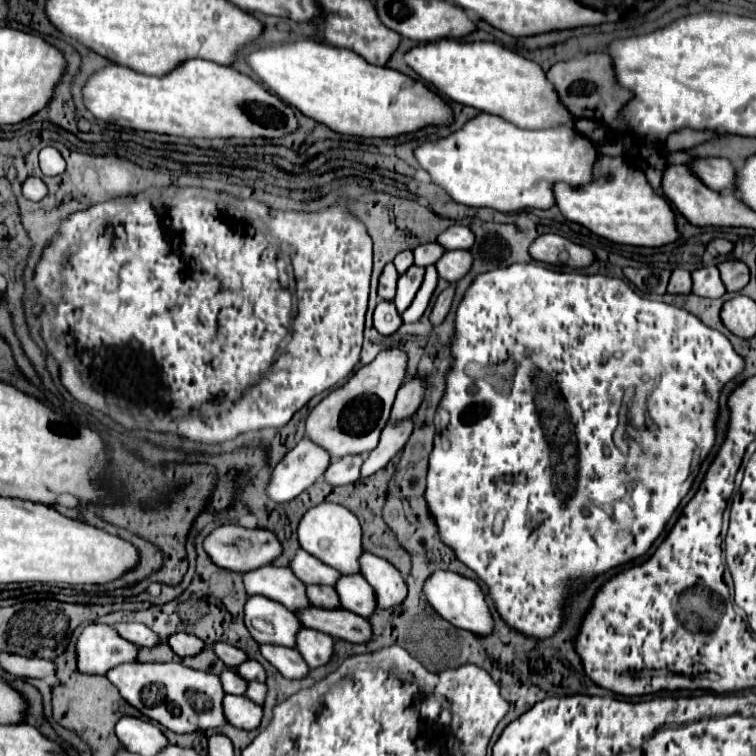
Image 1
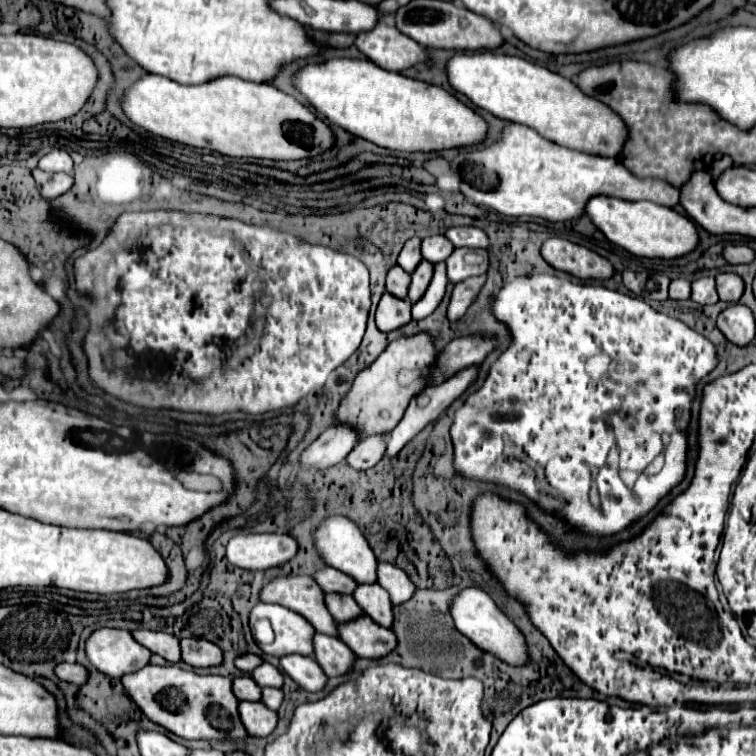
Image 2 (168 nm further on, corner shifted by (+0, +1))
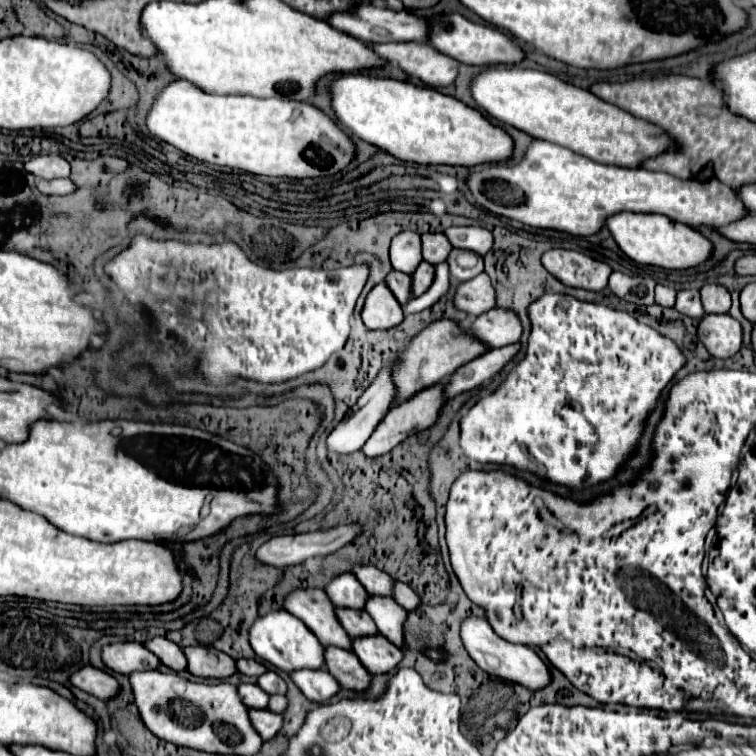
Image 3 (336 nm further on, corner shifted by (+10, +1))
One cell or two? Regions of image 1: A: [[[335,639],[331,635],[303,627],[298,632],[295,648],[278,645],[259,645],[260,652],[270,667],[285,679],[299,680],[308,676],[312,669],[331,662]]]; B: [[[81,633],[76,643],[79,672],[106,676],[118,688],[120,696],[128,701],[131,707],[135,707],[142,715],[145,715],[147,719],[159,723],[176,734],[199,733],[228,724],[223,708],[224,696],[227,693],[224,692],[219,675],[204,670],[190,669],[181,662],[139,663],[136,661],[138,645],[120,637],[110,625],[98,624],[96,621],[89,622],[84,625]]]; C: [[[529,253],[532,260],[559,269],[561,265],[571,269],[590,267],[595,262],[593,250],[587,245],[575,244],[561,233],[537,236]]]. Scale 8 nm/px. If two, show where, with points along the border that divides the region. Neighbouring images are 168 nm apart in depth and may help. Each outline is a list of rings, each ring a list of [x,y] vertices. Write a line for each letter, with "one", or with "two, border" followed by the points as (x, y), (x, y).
A: two, border (295, 647), (303, 659), (310, 670)
B: two, border (135, 661), (123, 662), (114, 666), (104, 675)
C: one

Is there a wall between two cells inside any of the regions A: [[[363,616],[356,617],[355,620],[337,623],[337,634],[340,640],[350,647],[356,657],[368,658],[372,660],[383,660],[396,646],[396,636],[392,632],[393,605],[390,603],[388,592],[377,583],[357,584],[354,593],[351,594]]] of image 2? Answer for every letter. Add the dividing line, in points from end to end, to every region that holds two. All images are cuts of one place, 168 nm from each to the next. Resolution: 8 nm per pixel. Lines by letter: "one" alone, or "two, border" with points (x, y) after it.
A: two, border (363, 615), (367, 614), (381, 625), (390, 628)

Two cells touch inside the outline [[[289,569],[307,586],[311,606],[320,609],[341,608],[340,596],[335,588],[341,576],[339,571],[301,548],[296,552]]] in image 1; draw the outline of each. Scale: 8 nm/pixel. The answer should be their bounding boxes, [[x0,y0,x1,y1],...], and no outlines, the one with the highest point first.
[[289,549,341,587],[307,585,341,609]]

